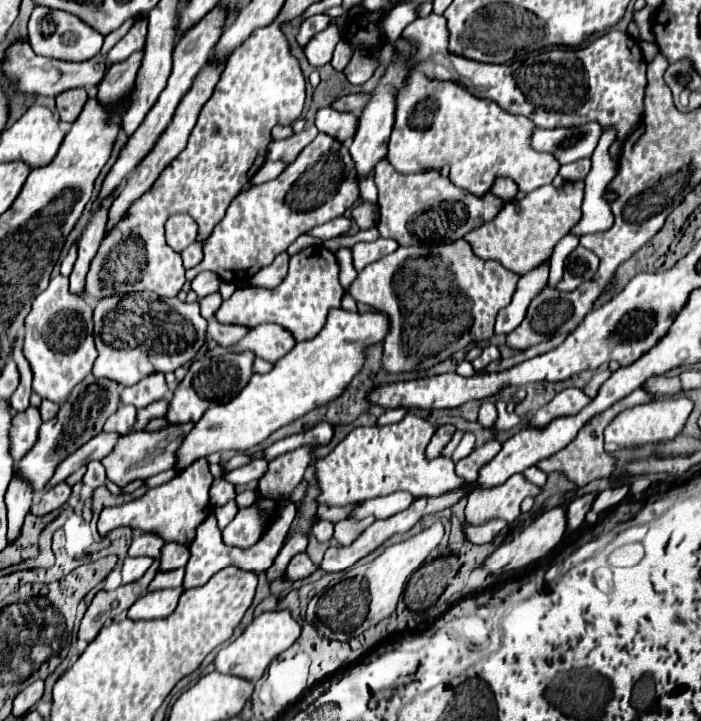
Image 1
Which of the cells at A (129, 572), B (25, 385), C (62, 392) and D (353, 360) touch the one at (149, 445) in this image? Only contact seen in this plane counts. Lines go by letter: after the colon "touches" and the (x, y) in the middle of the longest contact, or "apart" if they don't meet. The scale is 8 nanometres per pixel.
A: apart
B: apart
C: apart
D: touches (178, 448)

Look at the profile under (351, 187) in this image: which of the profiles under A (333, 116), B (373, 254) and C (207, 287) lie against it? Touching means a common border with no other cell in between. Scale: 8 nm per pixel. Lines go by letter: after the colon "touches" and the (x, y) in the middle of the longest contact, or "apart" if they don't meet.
A: touches (333, 137)
B: apart
C: touches (211, 272)

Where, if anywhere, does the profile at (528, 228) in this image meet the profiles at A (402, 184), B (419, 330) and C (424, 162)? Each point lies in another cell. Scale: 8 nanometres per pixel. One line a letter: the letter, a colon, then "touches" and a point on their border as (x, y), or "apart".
A: touches (486, 222)
B: touches (490, 259)
C: touches (539, 187)

